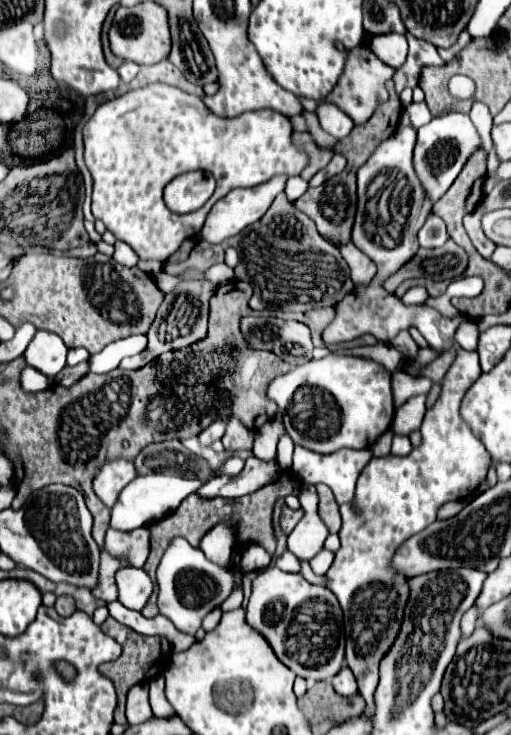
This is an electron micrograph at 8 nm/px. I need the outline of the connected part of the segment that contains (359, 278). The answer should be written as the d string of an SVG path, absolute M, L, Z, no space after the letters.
M353 243L343 245L339 249L341 249L343 259L351 267L351 279L353 279L353 283L357 287L367 287L373 281L373 277L377 275L375 263L365 253L361 253Z

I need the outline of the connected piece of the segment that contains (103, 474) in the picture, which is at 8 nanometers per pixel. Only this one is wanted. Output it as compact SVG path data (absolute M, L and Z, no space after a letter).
M111 459L107 461L99 473L93 479L93 491L95 495L109 507L113 509L113 505L117 503L117 497L121 493L121 489L133 481L133 477L137 477L135 465L129 459Z

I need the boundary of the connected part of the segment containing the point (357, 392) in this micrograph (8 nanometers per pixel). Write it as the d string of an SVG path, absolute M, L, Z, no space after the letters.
M327 355L319 361L309 361L277 377L269 385L269 399L277 403L283 415L285 433L295 445L301 445L313 453L335 453L337 449L369 449L389 427L393 419L393 395L391 395L391 373L373 359L353 355Z

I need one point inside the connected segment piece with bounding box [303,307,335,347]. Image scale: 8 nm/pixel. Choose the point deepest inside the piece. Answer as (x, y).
(318, 319)

